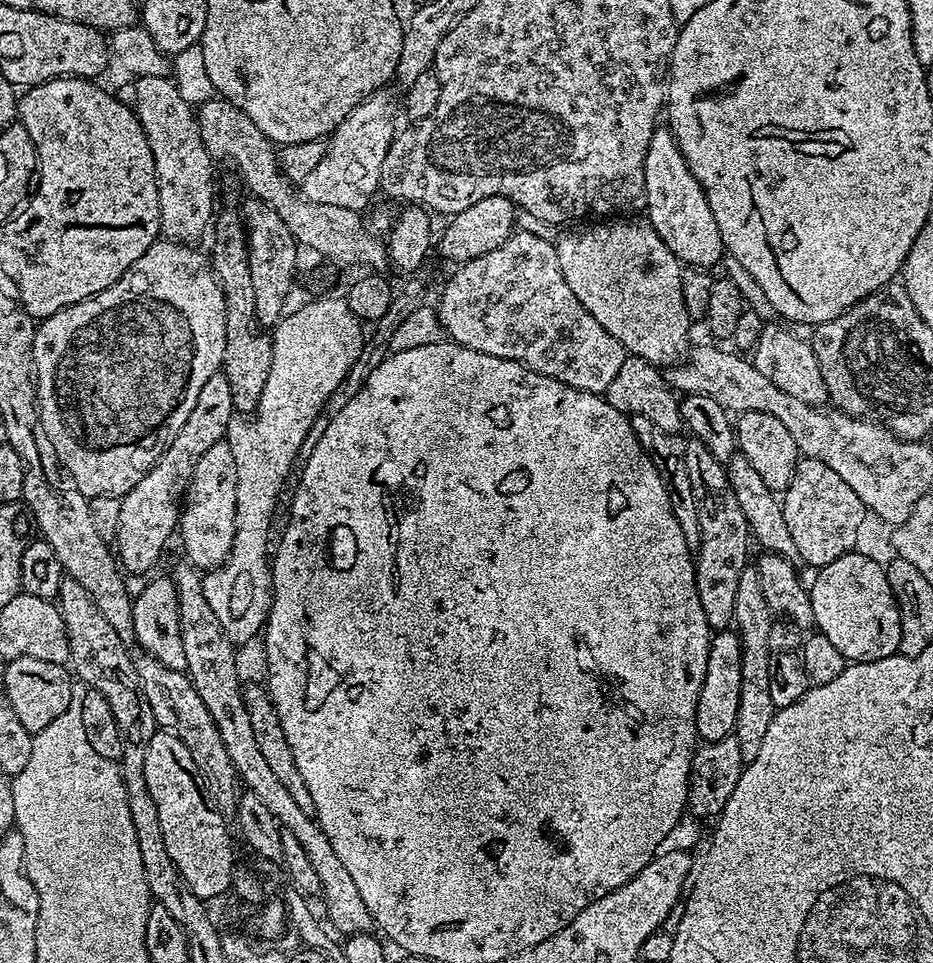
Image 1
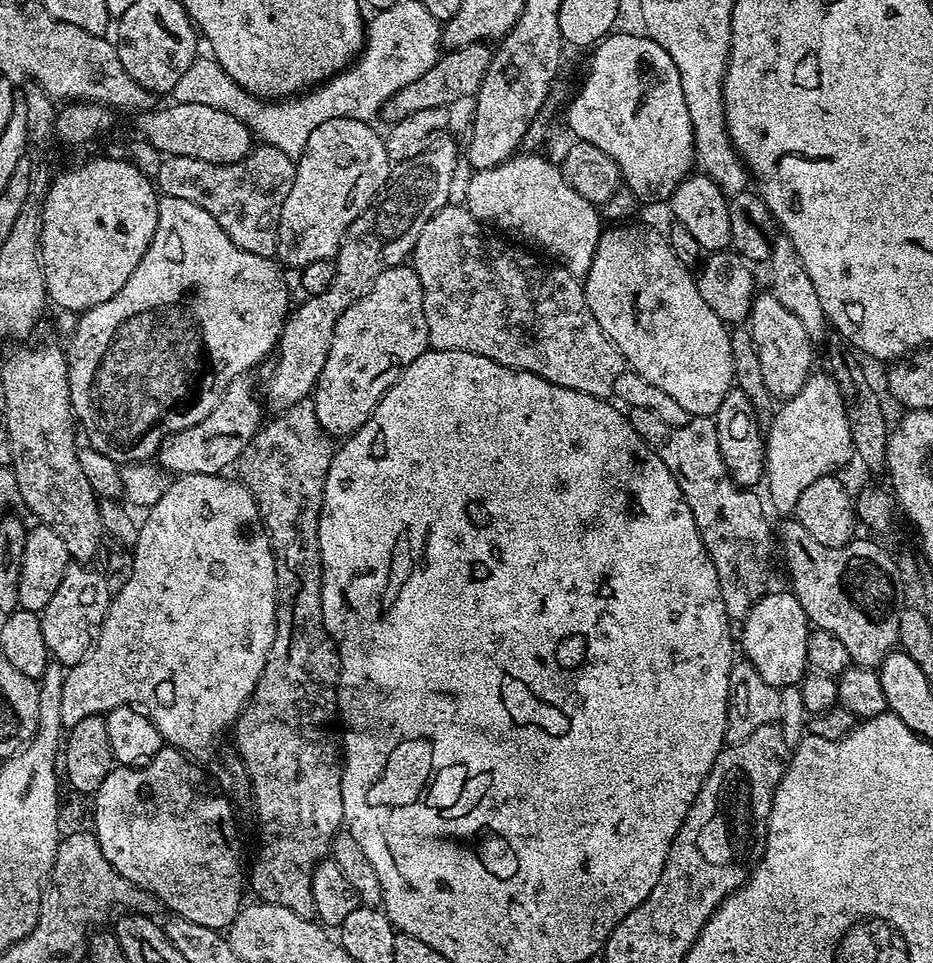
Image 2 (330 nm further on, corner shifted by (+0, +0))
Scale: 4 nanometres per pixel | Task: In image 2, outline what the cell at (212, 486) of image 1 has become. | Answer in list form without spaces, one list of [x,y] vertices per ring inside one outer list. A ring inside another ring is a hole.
[[[210,474],[177,475],[168,485],[168,489],[158,498],[153,508],[147,509],[148,516],[139,525],[140,533],[136,547],[130,552],[128,577],[120,589],[108,601],[108,613],[100,627],[100,633],[92,648],[82,662],[71,665],[64,673],[62,686],[62,722],[65,729],[70,729],[82,718],[107,714],[115,708],[131,706],[140,709],[149,716],[154,726],[162,734],[165,745],[177,748],[189,758],[208,756],[220,744],[224,731],[235,725],[241,708],[248,703],[254,686],[268,661],[268,651],[272,648],[276,629],[272,627],[272,613],[276,611],[276,559],[272,553],[272,544],[268,541],[264,525],[260,523],[260,511],[256,508],[256,498],[235,479],[227,480],[227,475]]]

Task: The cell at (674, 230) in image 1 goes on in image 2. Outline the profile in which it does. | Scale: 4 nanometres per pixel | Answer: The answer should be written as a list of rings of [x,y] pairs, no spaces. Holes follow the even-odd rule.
[[[617,31],[615,34],[605,36],[599,44],[591,49],[590,55],[592,57],[588,60],[588,73],[585,74],[584,81],[581,82],[580,89],[576,92],[576,97],[568,104],[569,130],[567,129],[567,131],[577,141],[584,140],[586,143],[592,143],[594,146],[598,146],[599,150],[602,150],[603,153],[608,154],[619,166],[620,178],[626,185],[627,191],[631,192],[637,201],[664,200],[664,202],[668,202],[671,201],[677,186],[693,171],[696,159],[694,130],[690,126],[690,110],[686,110],[686,98],[682,98],[682,82],[678,78],[678,66],[674,66],[670,54],[666,54],[666,50],[662,50],[662,46],[658,46],[658,42],[654,42],[646,34],[631,36],[628,32],[619,32]]]

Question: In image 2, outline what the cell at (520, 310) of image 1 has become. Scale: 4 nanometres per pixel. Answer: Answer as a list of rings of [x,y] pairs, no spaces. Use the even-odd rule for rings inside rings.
[[[445,206],[433,214],[430,222],[426,222],[426,226],[422,226],[422,234],[418,234],[418,242],[412,248],[410,264],[418,274],[418,282],[422,282],[422,302],[424,303],[426,326],[428,327],[429,349],[473,352],[482,358],[490,358],[507,368],[515,368],[517,372],[532,372],[535,376],[540,376],[558,386],[566,386],[570,390],[582,390],[586,394],[601,398],[611,397],[614,382],[618,382],[618,374],[626,371],[624,356],[616,349],[612,339],[602,330],[602,326],[598,326],[594,314],[590,314],[590,306],[584,297],[583,283],[575,274],[568,272],[559,263],[547,262],[548,264],[543,264],[538,257],[531,256],[527,252],[527,250],[529,251],[527,247],[515,248],[512,244],[503,244],[498,237],[491,236],[484,230],[486,230],[485,225],[479,220],[475,220],[467,207]]]

